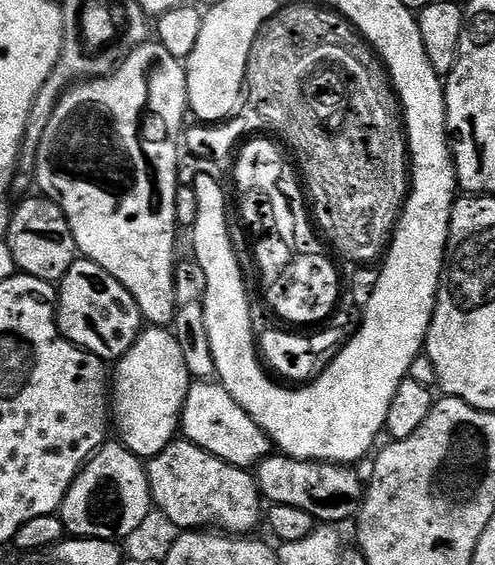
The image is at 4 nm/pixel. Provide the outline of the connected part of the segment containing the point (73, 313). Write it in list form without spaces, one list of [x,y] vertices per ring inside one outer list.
[[[78,258],[73,261],[68,274],[59,281],[57,327],[61,329],[61,334],[78,348],[84,348],[86,352],[106,362],[116,362],[128,354],[137,337],[141,335],[143,317],[135,298],[118,280],[111,278],[107,270],[103,270],[95,262]]]

